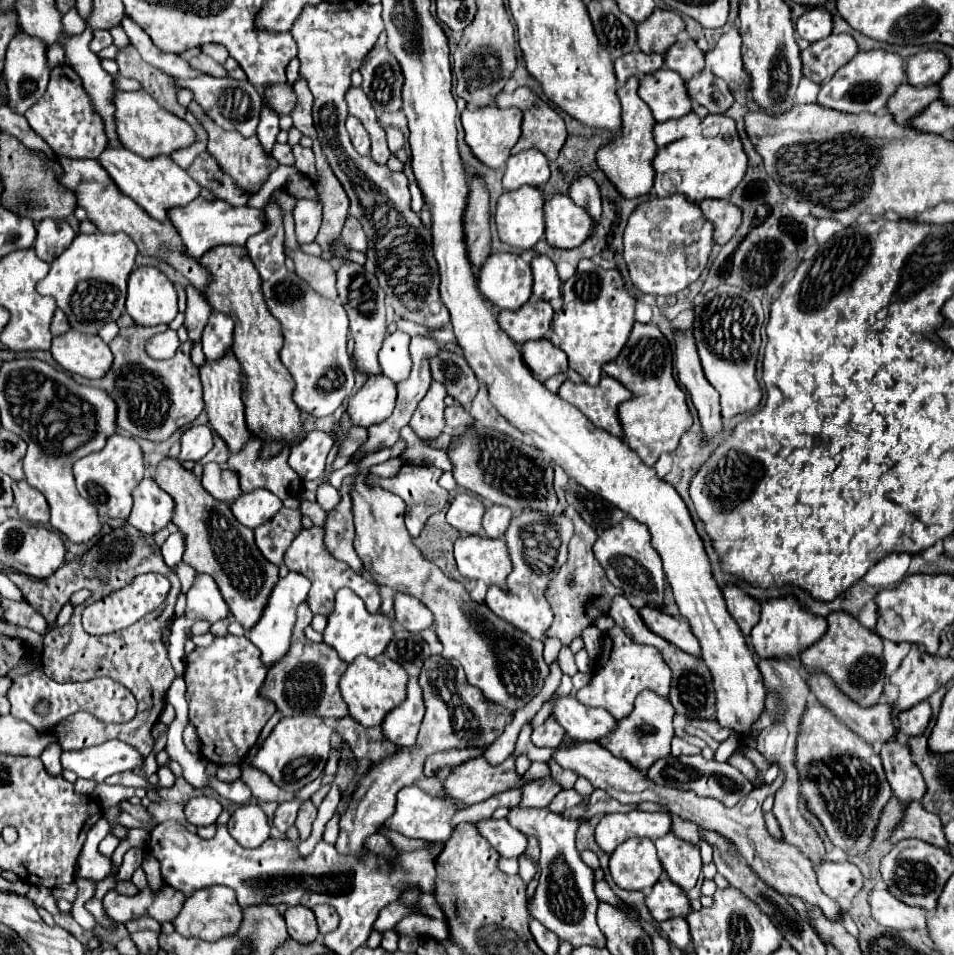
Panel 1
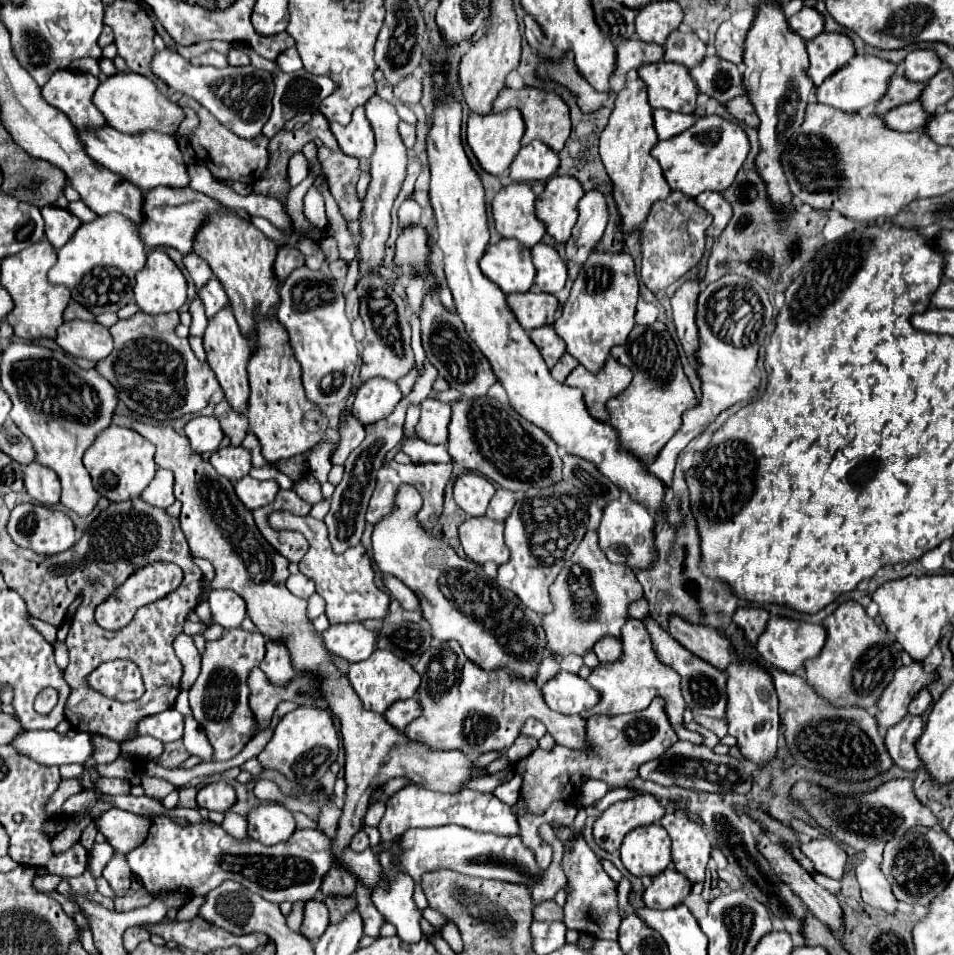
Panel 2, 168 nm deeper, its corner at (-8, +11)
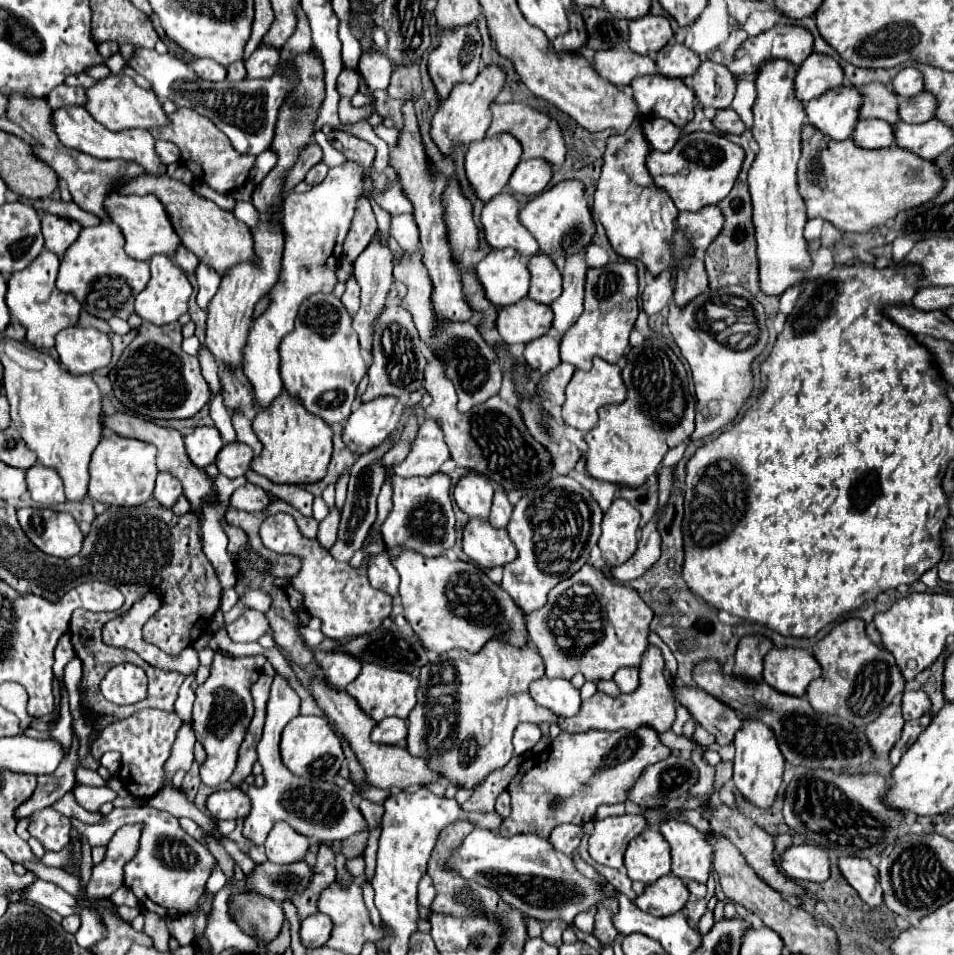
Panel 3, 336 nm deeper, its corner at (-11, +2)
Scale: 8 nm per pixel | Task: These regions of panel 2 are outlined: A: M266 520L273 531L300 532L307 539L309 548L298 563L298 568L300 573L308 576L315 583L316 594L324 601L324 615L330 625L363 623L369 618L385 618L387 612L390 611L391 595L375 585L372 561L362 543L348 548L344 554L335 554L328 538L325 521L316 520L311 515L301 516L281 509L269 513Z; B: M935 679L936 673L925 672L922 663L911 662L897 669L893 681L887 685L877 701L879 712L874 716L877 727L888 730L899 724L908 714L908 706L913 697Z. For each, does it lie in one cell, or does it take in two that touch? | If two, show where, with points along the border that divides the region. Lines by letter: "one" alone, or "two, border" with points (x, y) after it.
A: one
B: one

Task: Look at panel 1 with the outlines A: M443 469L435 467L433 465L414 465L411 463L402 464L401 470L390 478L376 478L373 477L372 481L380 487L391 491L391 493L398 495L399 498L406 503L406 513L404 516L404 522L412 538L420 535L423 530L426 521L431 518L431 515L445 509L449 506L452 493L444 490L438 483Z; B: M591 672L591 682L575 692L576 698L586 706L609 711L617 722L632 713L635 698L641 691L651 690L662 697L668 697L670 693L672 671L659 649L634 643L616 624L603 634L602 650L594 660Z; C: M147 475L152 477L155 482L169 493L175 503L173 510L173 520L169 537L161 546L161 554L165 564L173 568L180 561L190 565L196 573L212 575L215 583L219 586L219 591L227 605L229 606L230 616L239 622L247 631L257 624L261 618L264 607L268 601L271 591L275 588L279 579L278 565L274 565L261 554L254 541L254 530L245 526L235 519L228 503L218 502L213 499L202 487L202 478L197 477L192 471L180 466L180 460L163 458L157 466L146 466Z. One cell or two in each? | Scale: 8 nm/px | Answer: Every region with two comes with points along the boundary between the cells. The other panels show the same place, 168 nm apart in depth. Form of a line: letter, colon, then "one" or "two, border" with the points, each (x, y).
A: one
B: one
C: two, border (173, 527), (175, 526), (184, 535), (182, 559)

